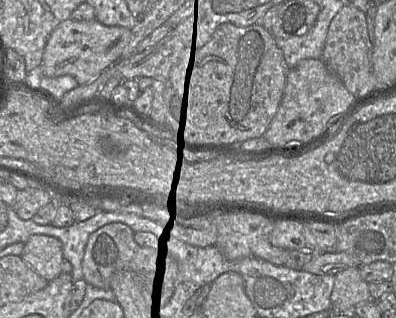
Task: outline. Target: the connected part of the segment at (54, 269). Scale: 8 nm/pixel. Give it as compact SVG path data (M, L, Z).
M31 235L24 243L20 257L47 281L52 281L63 273L63 245L56 237Z

